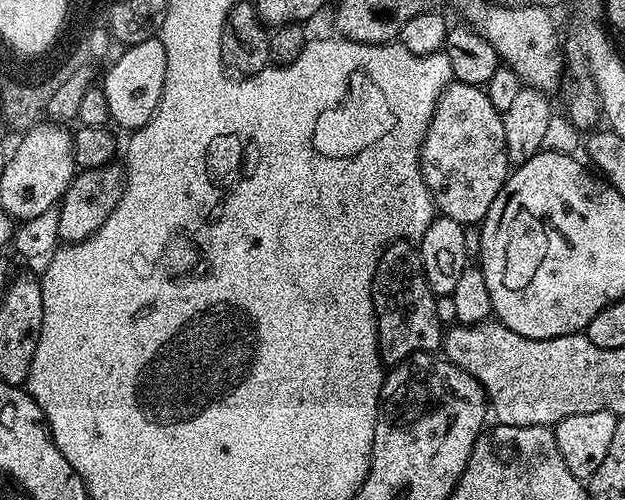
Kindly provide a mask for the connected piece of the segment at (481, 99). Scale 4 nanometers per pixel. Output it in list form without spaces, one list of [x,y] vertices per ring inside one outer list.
[[[456,80],[450,82],[439,96],[421,145],[421,175],[431,192],[434,207],[444,217],[456,222],[480,224],[484,222],[491,204],[495,204],[495,196],[499,196],[510,173],[511,163],[507,156],[507,140],[503,136],[502,114],[491,104],[482,87]]]

